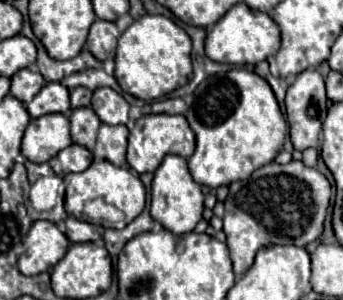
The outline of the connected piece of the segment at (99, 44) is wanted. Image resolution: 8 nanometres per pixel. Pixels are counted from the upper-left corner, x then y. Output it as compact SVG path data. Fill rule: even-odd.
M96 20L90 28L88 44L86 48L98 58L98 60L112 60L116 52L116 42L118 42L118 28L114 22L106 20Z

